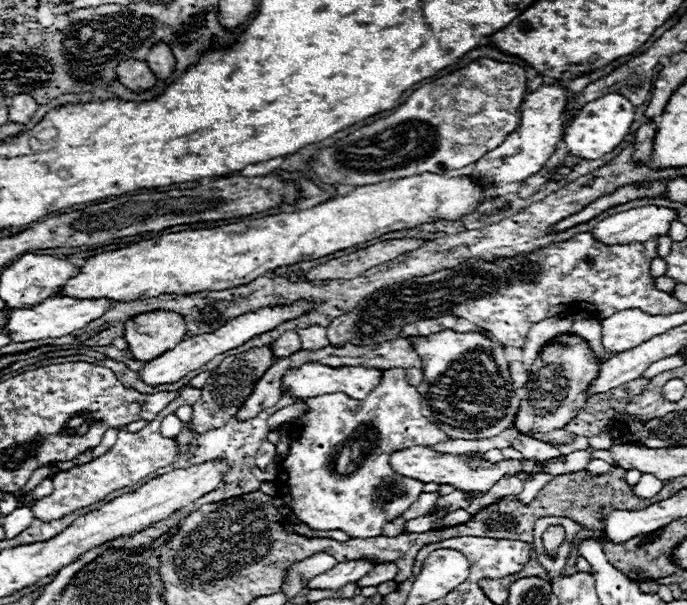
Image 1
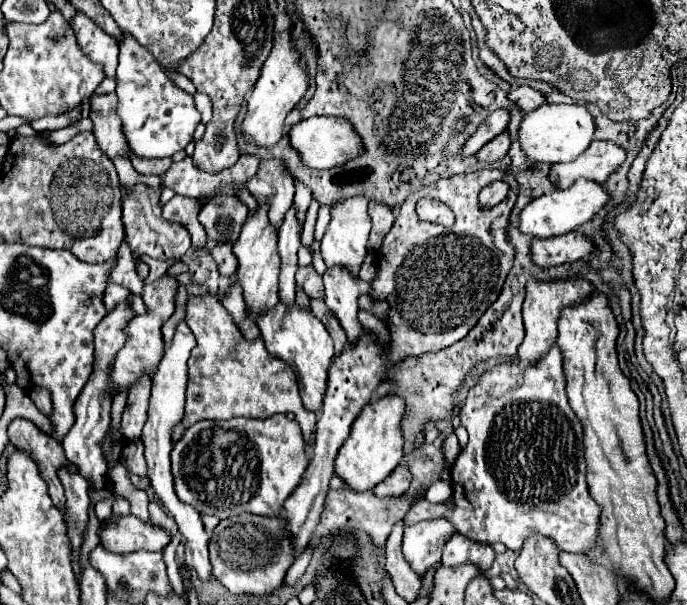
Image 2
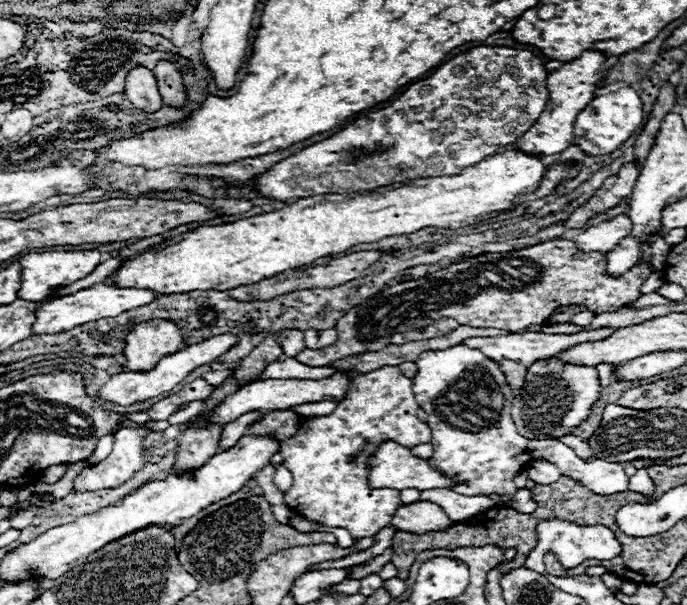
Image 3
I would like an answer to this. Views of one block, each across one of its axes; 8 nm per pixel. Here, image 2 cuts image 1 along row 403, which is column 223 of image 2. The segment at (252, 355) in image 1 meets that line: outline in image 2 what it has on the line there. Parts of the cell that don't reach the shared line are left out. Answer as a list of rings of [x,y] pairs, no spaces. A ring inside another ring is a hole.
[[[230,196],[210,198],[204,204],[202,212],[198,214],[198,222],[204,226],[208,238],[218,244],[236,242],[246,218],[248,218],[246,204]]]

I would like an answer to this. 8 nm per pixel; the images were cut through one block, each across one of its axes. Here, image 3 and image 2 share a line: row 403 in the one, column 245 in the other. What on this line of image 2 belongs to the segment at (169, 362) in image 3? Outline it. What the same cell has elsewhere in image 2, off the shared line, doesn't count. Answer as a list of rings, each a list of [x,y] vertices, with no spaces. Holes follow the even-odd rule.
[[[284,30],[276,36],[274,48],[272,48],[268,60],[264,62],[260,78],[256,80],[254,90],[246,102],[246,116],[240,124],[242,134],[246,134],[248,140],[260,148],[270,148],[276,142],[280,142],[280,138],[284,136],[284,130],[282,130],[284,118],[304,96],[306,88],[308,88],[308,74],[298,64],[298,54],[290,42],[290,32]]]

